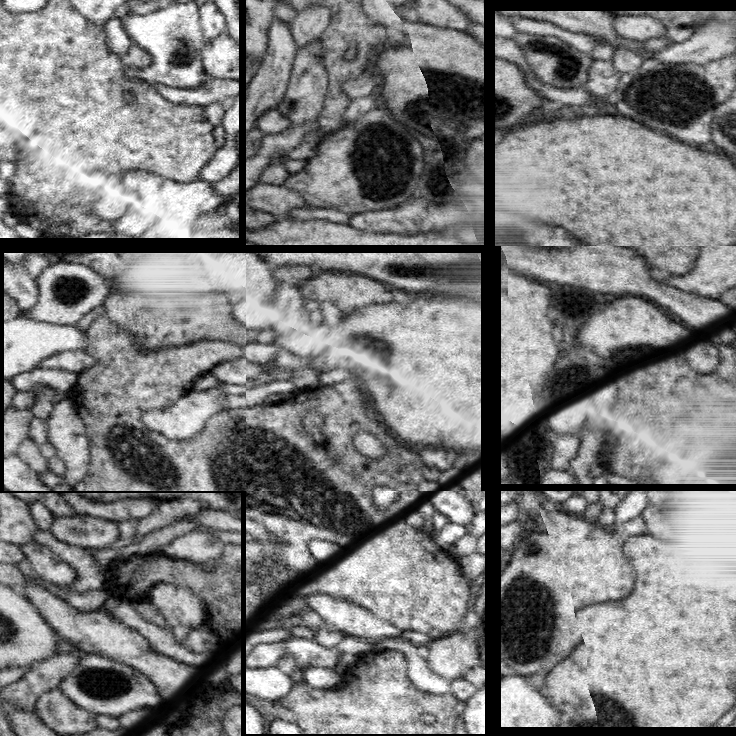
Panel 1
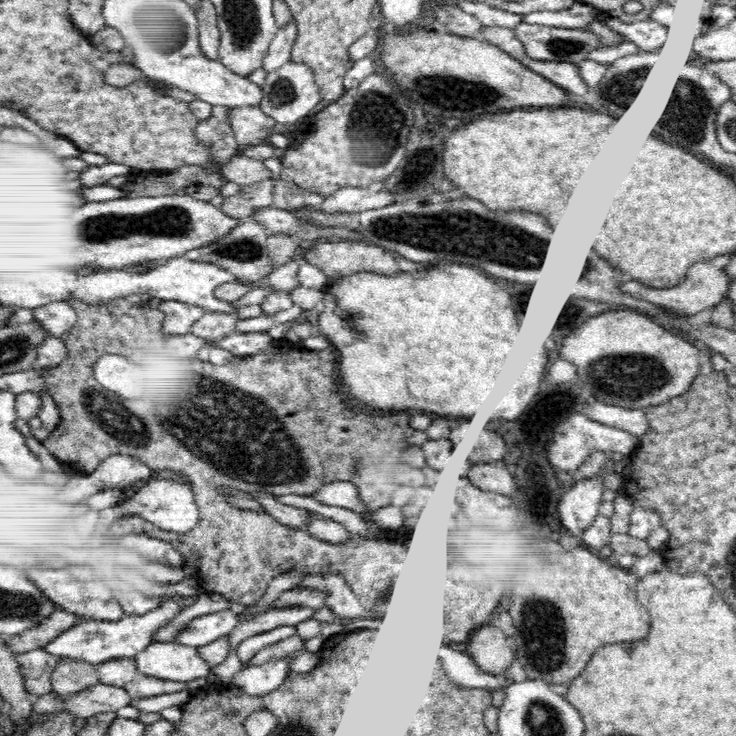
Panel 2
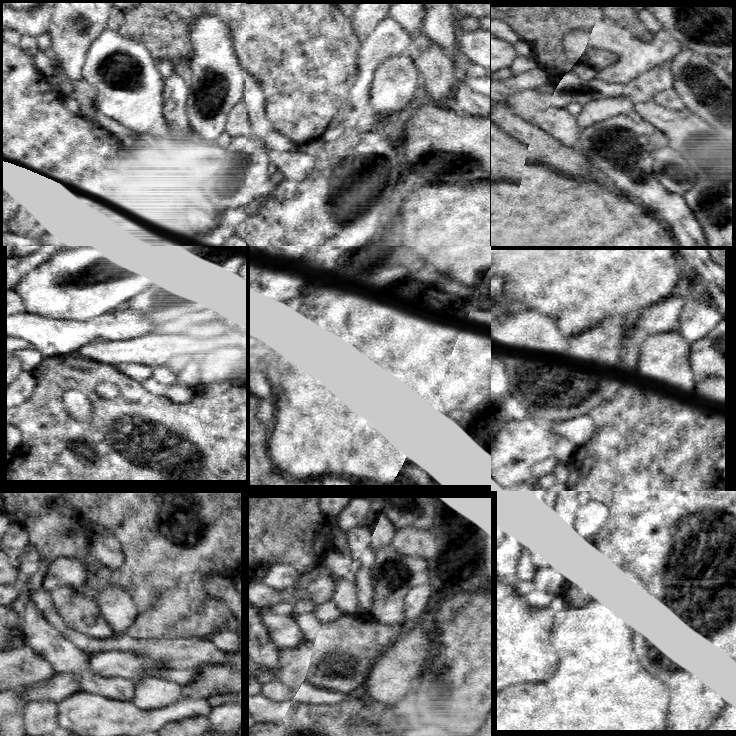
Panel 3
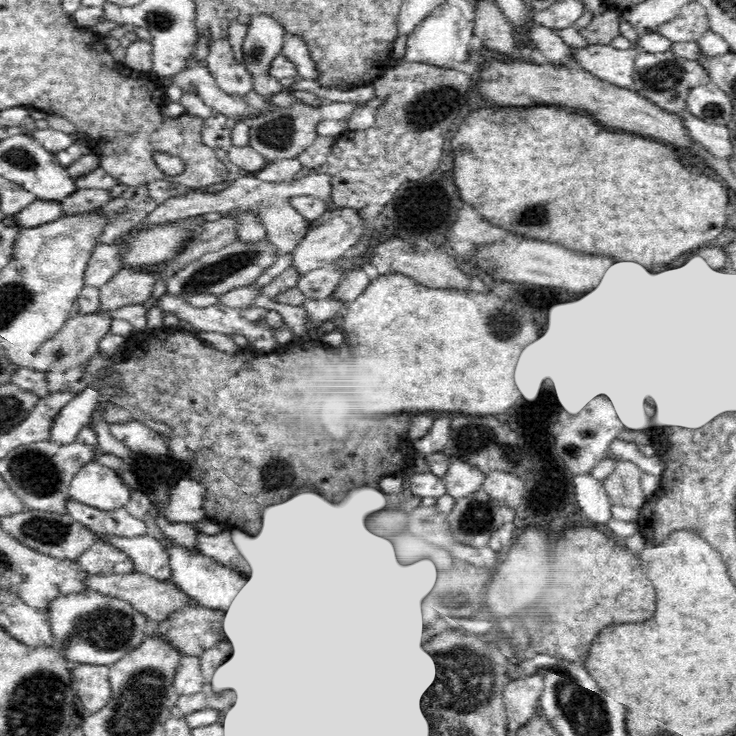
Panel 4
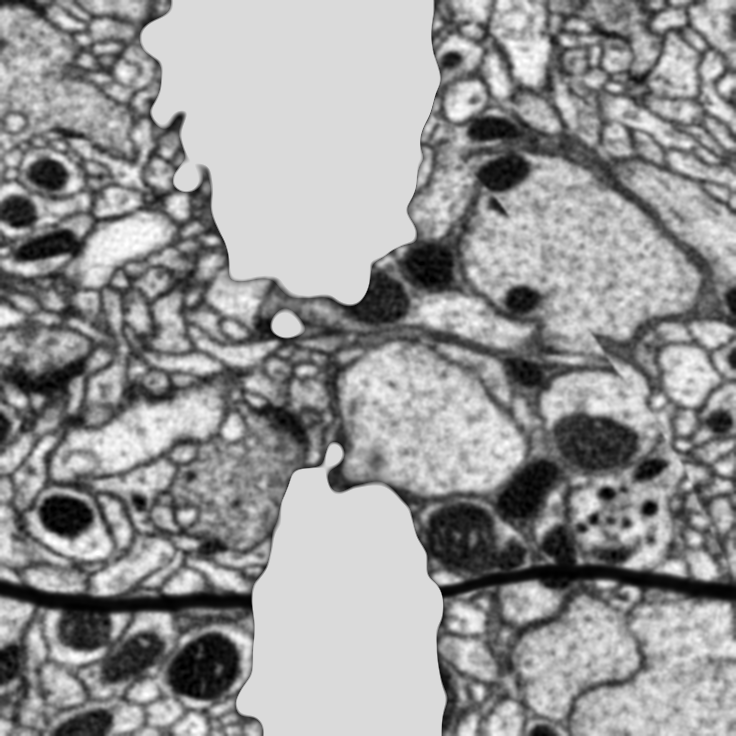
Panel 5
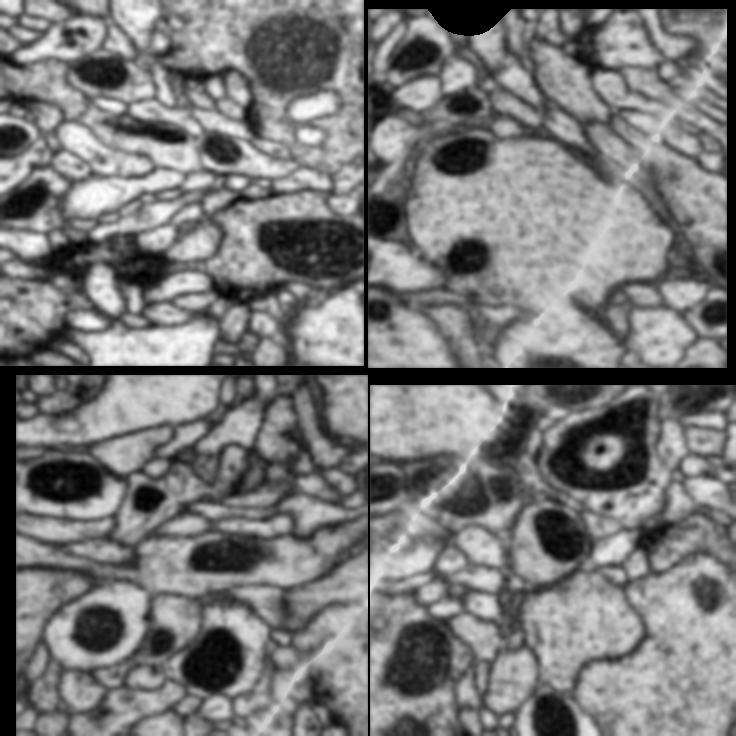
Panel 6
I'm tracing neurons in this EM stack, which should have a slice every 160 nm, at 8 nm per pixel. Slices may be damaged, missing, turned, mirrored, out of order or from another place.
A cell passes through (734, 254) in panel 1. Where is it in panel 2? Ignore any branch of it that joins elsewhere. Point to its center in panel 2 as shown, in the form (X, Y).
(705, 286)

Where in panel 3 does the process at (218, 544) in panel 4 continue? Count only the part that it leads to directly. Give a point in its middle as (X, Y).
(119, 609)

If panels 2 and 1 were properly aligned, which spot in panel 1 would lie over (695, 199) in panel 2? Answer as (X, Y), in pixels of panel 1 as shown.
(684, 201)

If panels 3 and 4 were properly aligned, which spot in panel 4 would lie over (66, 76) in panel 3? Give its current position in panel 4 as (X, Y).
(118, 25)

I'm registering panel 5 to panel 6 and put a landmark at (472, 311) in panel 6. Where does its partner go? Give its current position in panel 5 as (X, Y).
(512, 361)

